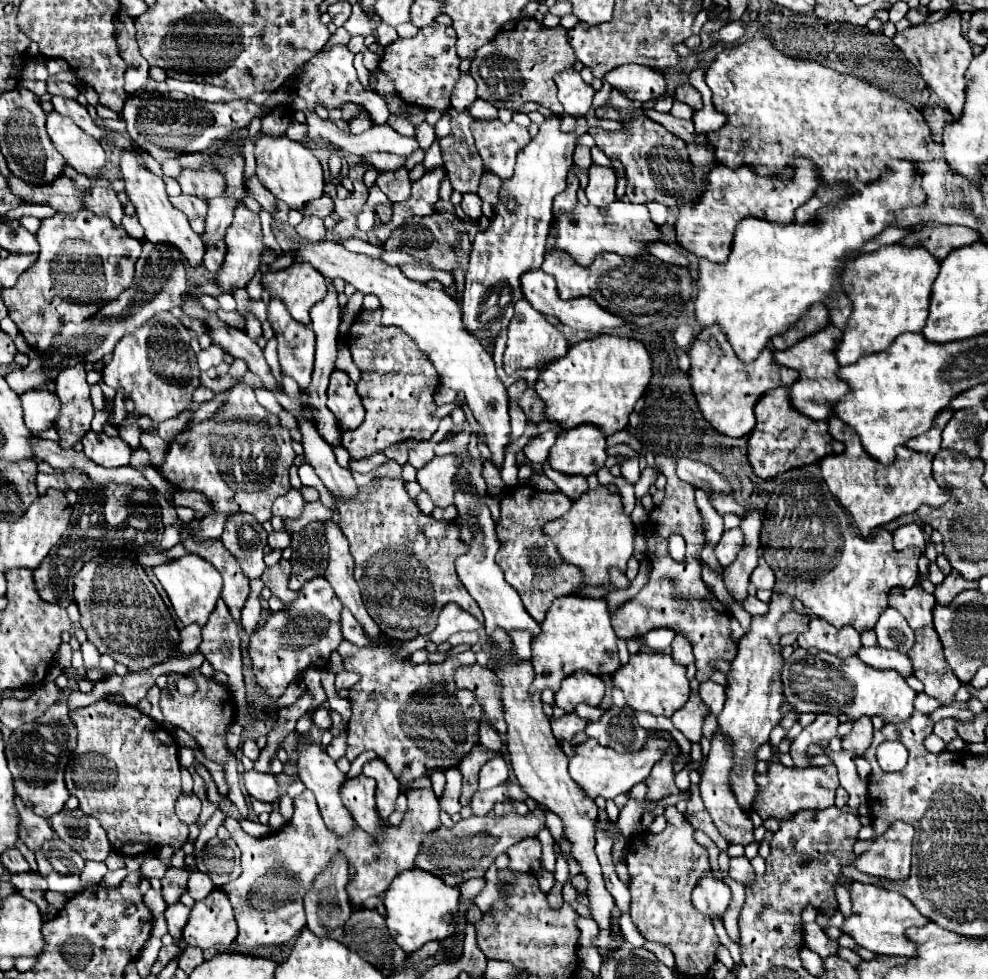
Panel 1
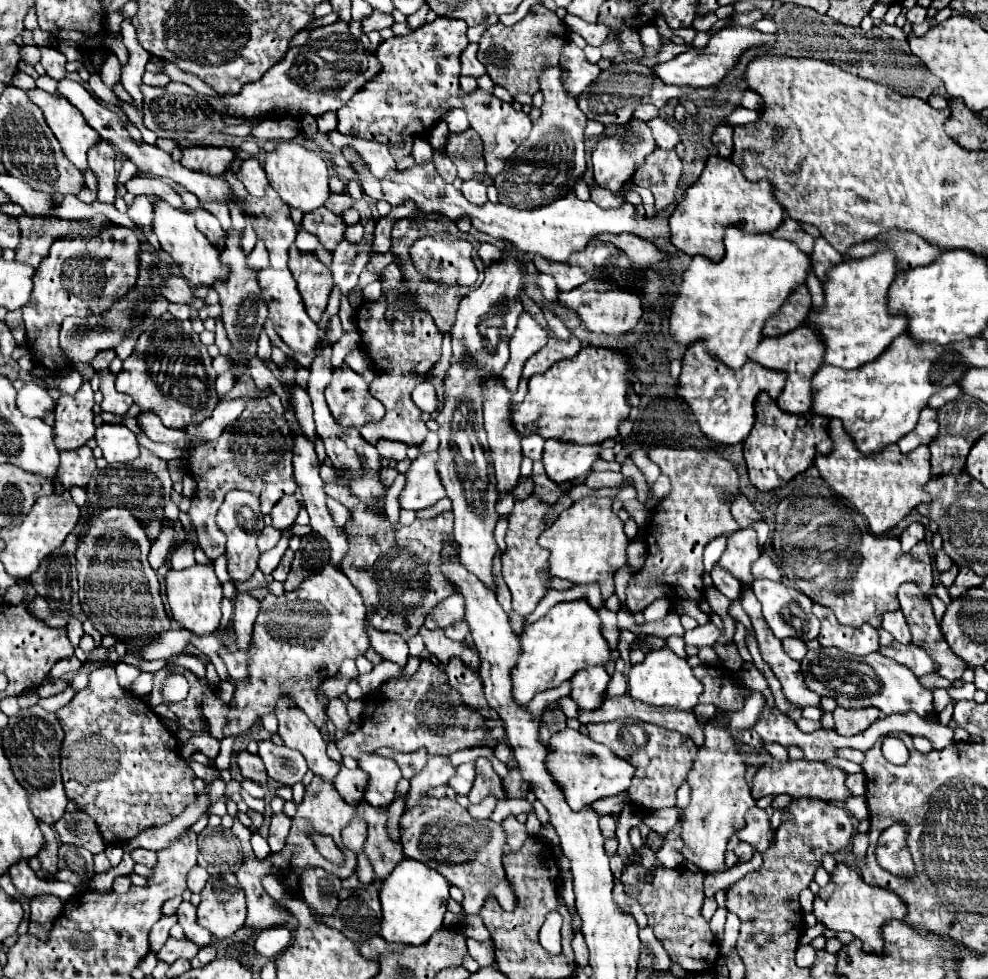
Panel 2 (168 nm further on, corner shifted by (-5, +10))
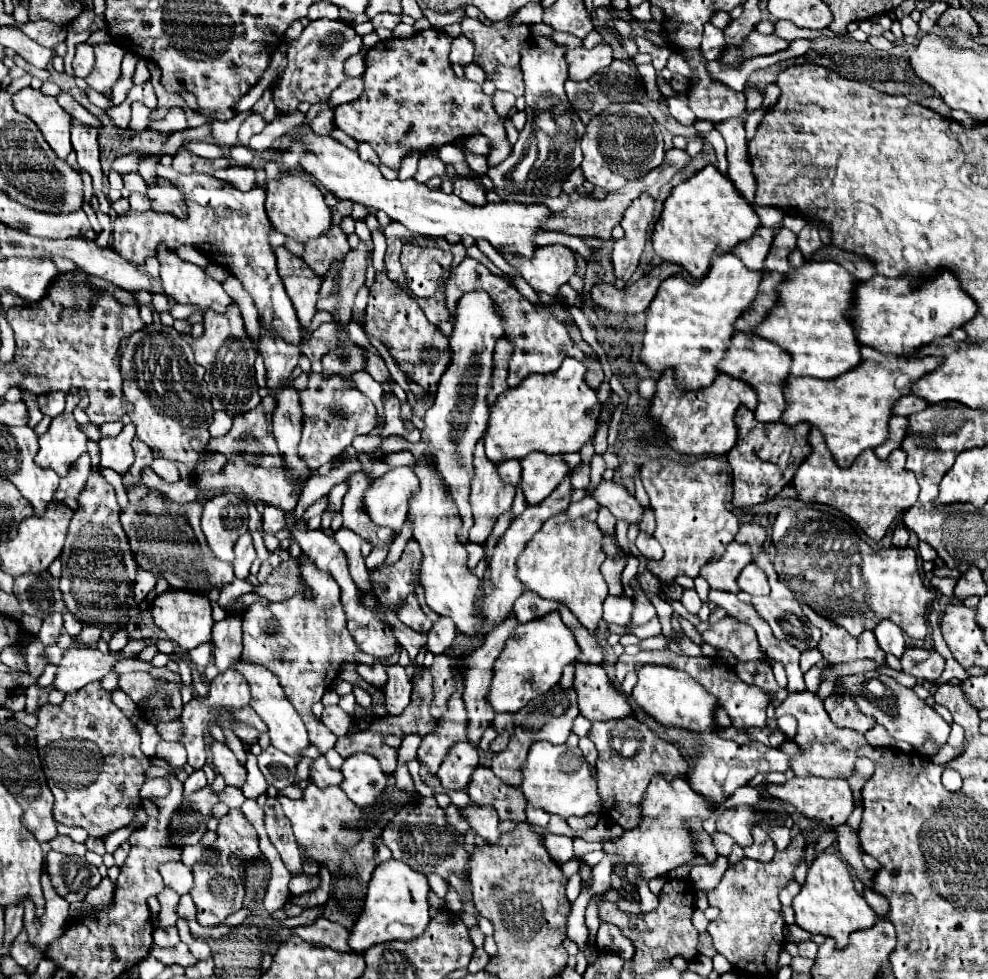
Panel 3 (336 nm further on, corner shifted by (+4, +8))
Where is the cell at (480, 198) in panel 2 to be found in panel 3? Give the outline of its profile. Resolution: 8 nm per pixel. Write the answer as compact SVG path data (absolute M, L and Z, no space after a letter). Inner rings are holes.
M459 179L453 183L453 193L459 195L463 201L471 203L471 205L485 205L487 203L487 191L481 185L481 181L473 181L473 179Z

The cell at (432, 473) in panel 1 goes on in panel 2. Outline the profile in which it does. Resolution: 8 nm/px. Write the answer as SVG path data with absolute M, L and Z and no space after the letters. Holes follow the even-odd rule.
M422 453L412 461L406 473L406 485L400 493L402 509L428 509L430 505L446 497L446 489L436 471L436 463L438 453Z

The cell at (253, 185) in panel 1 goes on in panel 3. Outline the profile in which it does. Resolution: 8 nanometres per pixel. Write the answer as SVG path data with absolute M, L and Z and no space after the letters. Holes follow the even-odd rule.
M229 167L229 169L219 169L213 173L217 179L223 183L231 183L239 191L249 191L255 187L255 171L249 167Z

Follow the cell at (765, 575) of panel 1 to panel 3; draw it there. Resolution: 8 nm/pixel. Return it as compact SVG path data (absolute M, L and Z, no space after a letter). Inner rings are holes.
M749 563L741 575L737 577L737 583L741 587L741 591L749 593L749 595L769 595L769 583L767 583L767 575L753 563Z

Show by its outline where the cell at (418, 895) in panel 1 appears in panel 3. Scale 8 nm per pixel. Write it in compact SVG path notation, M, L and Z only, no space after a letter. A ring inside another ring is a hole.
M395 859L379 863L369 881L363 911L355 921L355 925L351 927L349 947L357 953L363 953L365 949L377 943L395 941L395 939L411 941L419 937L429 923L427 891L429 891L427 877L417 871L411 871L411 867L407 867L405 863Z

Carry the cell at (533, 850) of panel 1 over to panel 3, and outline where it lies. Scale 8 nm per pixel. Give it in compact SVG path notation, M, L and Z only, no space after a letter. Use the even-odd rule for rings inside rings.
M469 803L467 807L459 807L461 817L469 823L471 831L475 831L477 835L481 835L485 841L489 843L497 843L499 841L499 817L495 815L495 809L491 805L477 805L477 803Z

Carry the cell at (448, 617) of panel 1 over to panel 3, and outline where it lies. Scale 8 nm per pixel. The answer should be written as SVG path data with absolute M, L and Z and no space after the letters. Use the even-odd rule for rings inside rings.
M407 595L405 601L399 603L399 611L397 611L401 623L405 623L407 627L413 627L415 631L429 631L431 629L431 621L427 619L427 615L423 613L421 605L417 603L415 595Z

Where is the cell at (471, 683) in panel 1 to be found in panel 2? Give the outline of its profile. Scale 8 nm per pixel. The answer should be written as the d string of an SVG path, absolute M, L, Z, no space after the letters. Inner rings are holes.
M452 657L448 667L446 667L446 675L448 675L452 689L456 689L462 695L462 701L466 705L472 705L474 709L478 709L482 713L482 717L486 717L490 721L490 727L504 723L498 717L498 713L488 705L484 691L482 691L482 685L480 685L480 673L476 669L468 667L462 659Z

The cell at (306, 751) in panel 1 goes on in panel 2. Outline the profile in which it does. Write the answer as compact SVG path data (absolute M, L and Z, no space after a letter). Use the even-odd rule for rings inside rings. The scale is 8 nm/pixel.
M282 697L276 703L276 715L280 723L278 735L282 737L284 745L300 751L314 775L322 777L324 781L334 781L340 763L326 755L326 741L322 739L318 727L304 715L304 711L298 709L288 697Z

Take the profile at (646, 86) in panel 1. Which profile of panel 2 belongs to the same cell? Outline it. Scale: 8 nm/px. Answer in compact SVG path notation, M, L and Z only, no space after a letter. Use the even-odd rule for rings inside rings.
M724 27L720 29L710 41L706 47L702 49L690 49L686 53L680 53L676 55L674 59L666 61L666 63L658 63L652 67L654 75L666 83L666 85L688 85L688 87L712 87L716 85L720 79L724 79L726 71L736 63L736 59L740 57L742 51L750 49L750 47L756 47L756 45L762 45L762 43L772 43L772 35L766 35L766 33L760 33L752 27Z

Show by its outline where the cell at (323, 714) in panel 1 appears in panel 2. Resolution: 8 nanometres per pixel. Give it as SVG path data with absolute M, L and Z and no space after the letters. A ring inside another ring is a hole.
M330 699L328 709L326 709L328 719L336 725L336 729L346 729L348 727L348 715L346 715L346 705L340 699Z

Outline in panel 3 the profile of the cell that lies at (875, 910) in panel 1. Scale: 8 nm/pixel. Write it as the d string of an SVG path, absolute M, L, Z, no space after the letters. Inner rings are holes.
M821 853L815 857L811 869L807 871L807 879L801 885L801 893L793 899L793 909L797 927L813 935L817 933L835 939L835 949L843 949L853 931L867 929L879 919L863 895L855 891L847 863L843 863L835 853Z

